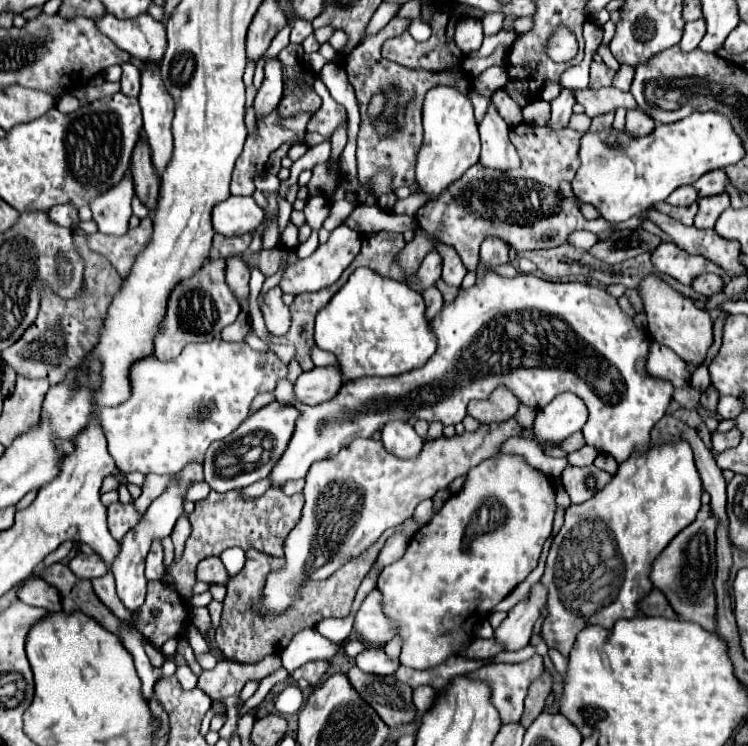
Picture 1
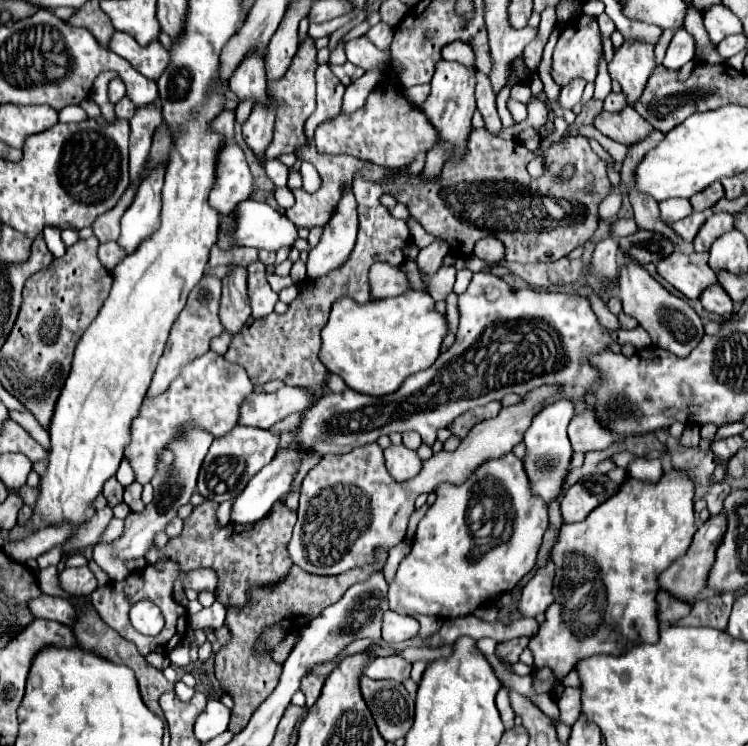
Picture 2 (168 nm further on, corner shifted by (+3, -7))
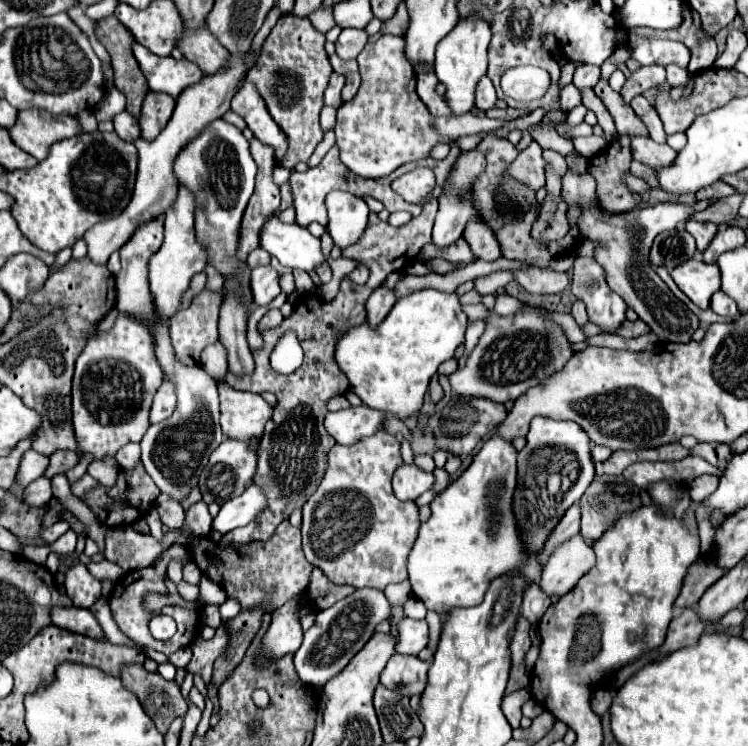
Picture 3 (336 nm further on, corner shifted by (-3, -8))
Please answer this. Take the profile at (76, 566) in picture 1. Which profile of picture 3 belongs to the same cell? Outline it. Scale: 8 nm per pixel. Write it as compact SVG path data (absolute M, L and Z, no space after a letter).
M78 563L78 565L72 565L68 571L66 571L66 593L68 597L72 599L74 607L92 607L98 599L100 599L100 591L102 591L102 585L96 577L90 575L90 571L86 569L86 565Z

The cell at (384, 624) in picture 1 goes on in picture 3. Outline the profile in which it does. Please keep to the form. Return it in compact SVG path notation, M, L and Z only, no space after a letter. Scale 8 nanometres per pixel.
M402 619L398 625L398 647L402 655L418 655L430 641L426 619Z

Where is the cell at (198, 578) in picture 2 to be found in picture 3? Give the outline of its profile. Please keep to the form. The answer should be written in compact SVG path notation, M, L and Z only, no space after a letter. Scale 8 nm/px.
M188 561L188 563L186 563L186 567L182 569L182 575L184 575L184 579L186 579L188 583L192 583L192 585L198 585L198 583L200 583L200 577L202 577L202 573L200 573L200 569L196 567L194 561Z

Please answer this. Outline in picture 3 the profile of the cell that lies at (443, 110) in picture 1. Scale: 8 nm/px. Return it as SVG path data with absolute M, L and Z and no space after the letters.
M472 13L468 17L462 17L456 23L456 27L452 29L452 33L448 37L444 37L436 47L434 73L438 75L440 83L446 85L446 101L452 107L454 115L464 115L464 113L472 111L472 107L474 107L476 83L480 81L480 75L486 75L486 67L488 67L486 49L488 49L490 37L492 37L492 33L490 33L488 21L482 15Z

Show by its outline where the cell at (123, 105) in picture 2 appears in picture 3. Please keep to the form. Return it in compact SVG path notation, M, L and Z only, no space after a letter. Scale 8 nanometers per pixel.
M128 111L116 115L116 119L114 119L114 129L116 129L118 137L124 139L124 141L128 141L128 143L134 143L134 141L140 137L138 121L136 121L132 115L128 115Z

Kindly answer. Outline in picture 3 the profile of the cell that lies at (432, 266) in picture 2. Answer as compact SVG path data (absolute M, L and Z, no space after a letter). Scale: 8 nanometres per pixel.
M472 149L472 151L462 151L460 157L456 159L456 163L452 165L452 171L446 179L446 185L442 189L442 195L438 197L438 213L436 213L436 221L434 221L434 231L432 231L432 243L436 247L448 247L452 245L456 239L462 237L462 231L468 223L468 219L476 217L476 205L472 199L472 185L476 183L476 179L480 177L480 173L486 167L486 159L480 151Z

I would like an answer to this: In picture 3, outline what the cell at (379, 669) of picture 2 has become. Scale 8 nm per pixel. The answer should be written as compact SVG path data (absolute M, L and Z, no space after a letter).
M394 653L380 675L380 683L386 689L398 691L400 695L406 697L422 695L422 691L428 685L428 677L426 677L428 667L430 665L418 657Z

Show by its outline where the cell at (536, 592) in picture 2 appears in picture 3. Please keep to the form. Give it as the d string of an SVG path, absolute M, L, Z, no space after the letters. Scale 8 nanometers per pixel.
M578 533L552 551L550 559L544 563L540 587L548 595L562 597L594 567L594 563L594 549Z

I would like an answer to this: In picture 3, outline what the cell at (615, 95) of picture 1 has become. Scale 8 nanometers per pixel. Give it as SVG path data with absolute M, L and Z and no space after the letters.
M632 137L632 159L652 167L652 169L664 169L670 167L676 161L676 151L668 145L654 143L650 137Z

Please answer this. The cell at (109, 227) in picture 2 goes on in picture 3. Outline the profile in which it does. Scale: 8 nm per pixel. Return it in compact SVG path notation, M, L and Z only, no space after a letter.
M232 55L230 67L226 71L218 71L216 75L202 77L200 83L182 91L182 95L176 99L176 109L174 109L172 119L168 121L168 125L162 129L162 133L154 141L148 143L144 139L138 139L134 143L138 149L140 161L138 161L138 179L136 179L134 195L132 195L132 201L128 203L128 209L124 209L124 213L118 219L100 221L84 233L84 241L88 245L88 259L92 263L106 265L108 257L114 251L118 251L144 221L160 219L166 213L166 209L176 201L178 185L176 185L176 177L172 171L172 163L176 155L208 123L212 123L214 119L220 119L230 109L230 99L234 97L234 89L238 81L246 75L246 71L248 71L248 65L244 63L244 55Z

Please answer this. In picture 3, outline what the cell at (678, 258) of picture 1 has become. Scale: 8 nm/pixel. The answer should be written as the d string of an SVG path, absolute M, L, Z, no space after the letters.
M690 259L680 267L670 271L672 279L686 297L700 309L710 307L710 297L720 289L720 269L716 265L706 265L698 259Z

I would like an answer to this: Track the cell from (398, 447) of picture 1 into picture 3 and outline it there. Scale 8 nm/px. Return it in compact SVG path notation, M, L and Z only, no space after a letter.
M400 465L392 479L394 495L400 501L416 501L424 491L430 491L434 485L434 475L428 475L424 471L418 471L418 467L412 465Z

